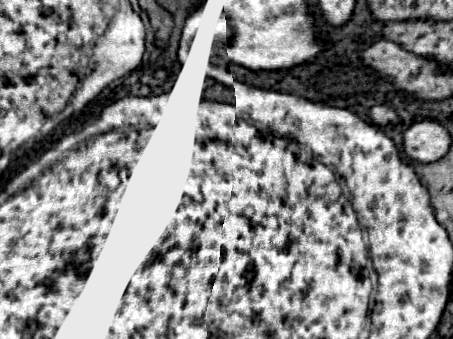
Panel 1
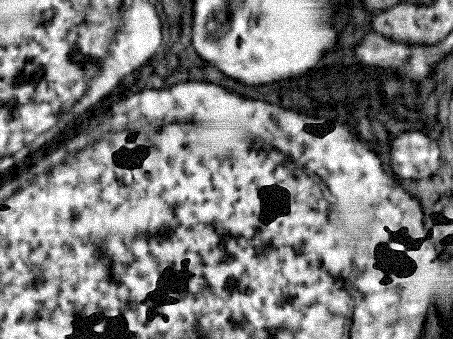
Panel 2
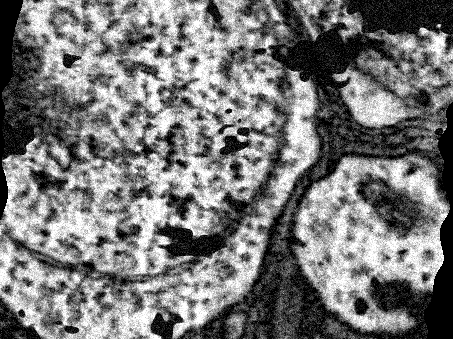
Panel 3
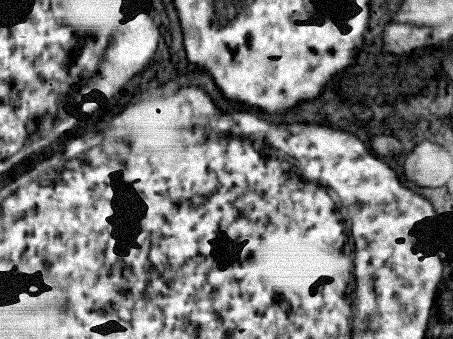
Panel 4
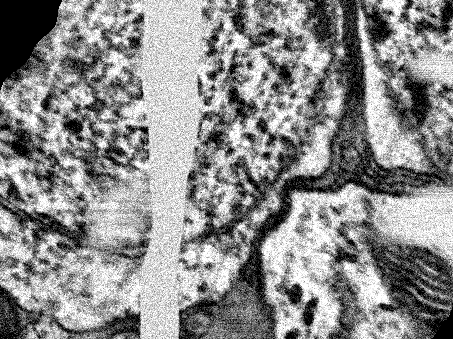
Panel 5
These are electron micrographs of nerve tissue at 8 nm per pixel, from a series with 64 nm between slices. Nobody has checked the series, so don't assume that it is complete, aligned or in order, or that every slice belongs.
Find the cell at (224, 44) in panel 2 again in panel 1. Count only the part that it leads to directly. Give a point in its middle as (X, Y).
(258, 25)

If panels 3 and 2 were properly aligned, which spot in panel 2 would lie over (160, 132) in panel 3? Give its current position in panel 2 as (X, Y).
(202, 242)

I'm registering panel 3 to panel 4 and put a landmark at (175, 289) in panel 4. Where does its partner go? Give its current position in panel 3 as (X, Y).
(121, 97)

